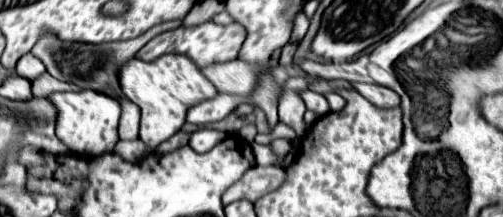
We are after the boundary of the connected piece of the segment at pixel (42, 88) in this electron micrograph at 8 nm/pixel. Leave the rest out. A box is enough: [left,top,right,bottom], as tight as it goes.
[31,72,61,98]

